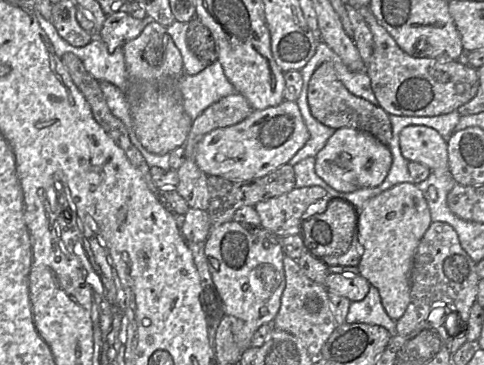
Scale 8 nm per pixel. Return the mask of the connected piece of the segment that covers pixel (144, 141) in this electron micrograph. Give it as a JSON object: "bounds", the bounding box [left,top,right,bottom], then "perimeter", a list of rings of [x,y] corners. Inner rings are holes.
{"bounds":[122,21,193,155],"perimeter":[[[146,21],[141,34],[126,43],[122,50],[129,78],[143,86],[141,97],[136,103],[130,103],[134,131],[142,147],[156,155],[164,155],[182,147],[188,138],[193,120],[184,111],[182,94],[178,86],[166,86],[166,83],[174,83],[184,74],[181,53],[167,33],[166,27],[155,21]]]}

